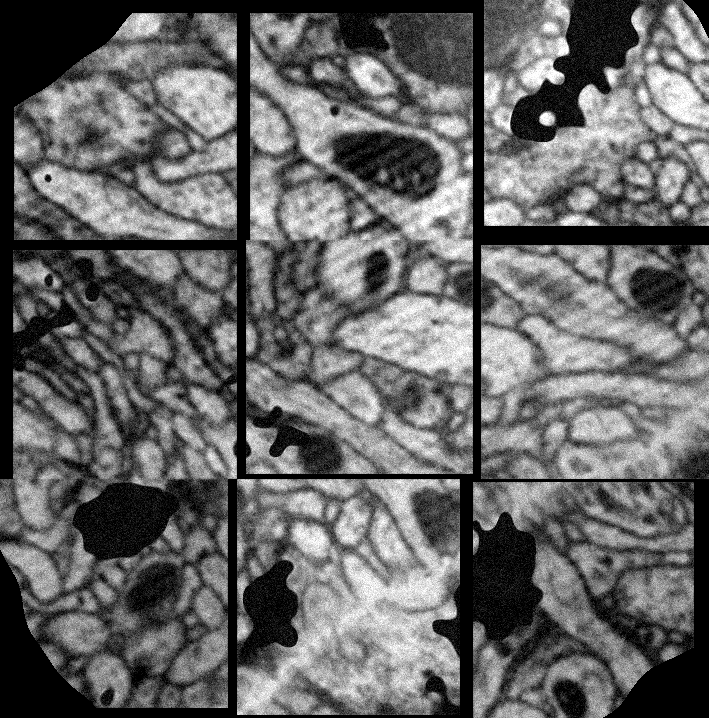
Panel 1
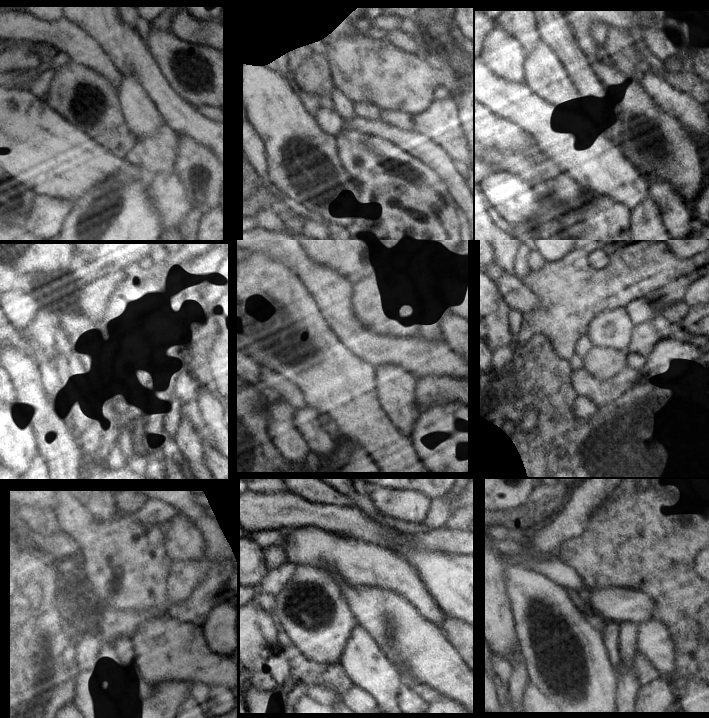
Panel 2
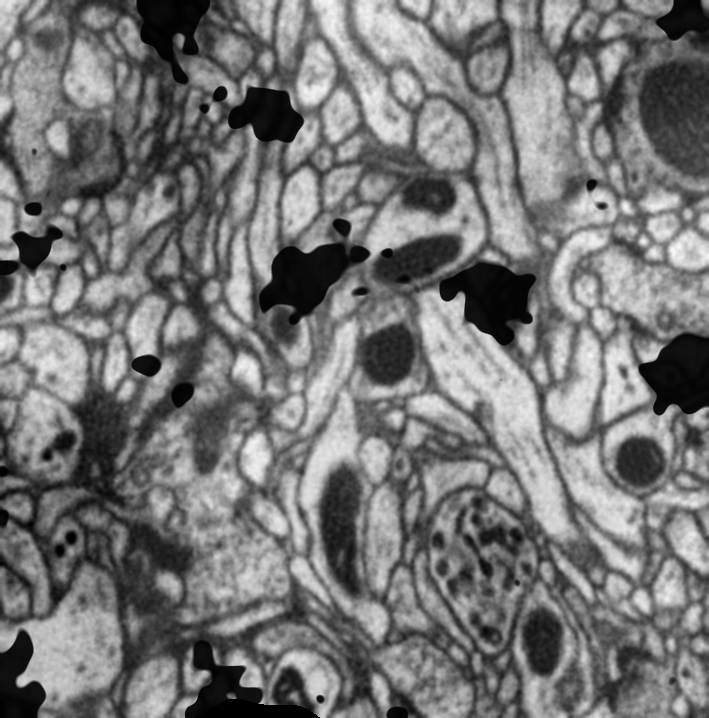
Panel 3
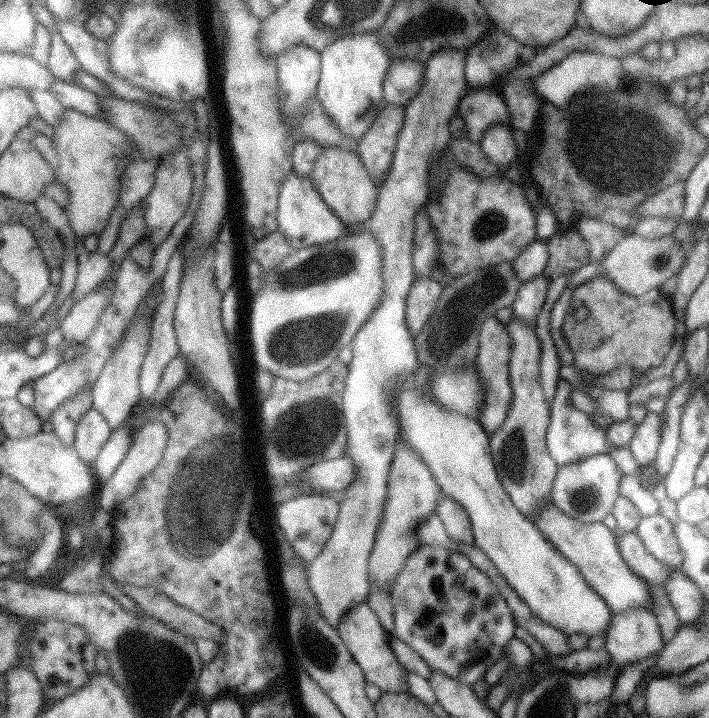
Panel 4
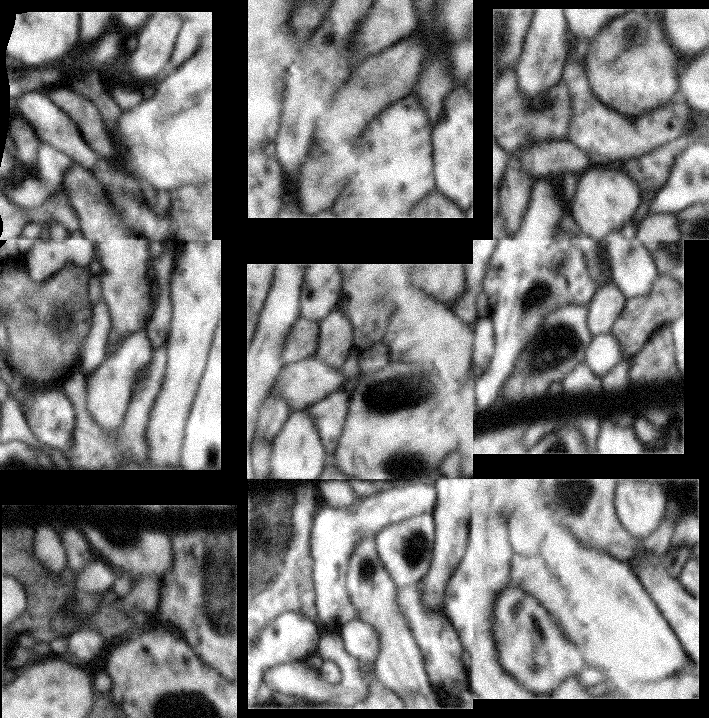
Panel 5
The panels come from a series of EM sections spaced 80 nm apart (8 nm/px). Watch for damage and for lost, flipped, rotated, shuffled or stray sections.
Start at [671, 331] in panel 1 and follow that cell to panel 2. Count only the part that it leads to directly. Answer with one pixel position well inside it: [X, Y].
[415, 646]

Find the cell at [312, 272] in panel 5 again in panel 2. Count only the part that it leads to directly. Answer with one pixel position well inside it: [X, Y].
[545, 74]

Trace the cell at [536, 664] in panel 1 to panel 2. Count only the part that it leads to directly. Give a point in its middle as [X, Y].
[543, 501]

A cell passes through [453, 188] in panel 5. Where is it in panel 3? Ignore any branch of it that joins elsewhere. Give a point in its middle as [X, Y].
[465, 2]

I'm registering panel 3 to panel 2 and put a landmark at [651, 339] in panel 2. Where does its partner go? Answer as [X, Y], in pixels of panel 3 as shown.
[661, 224]

